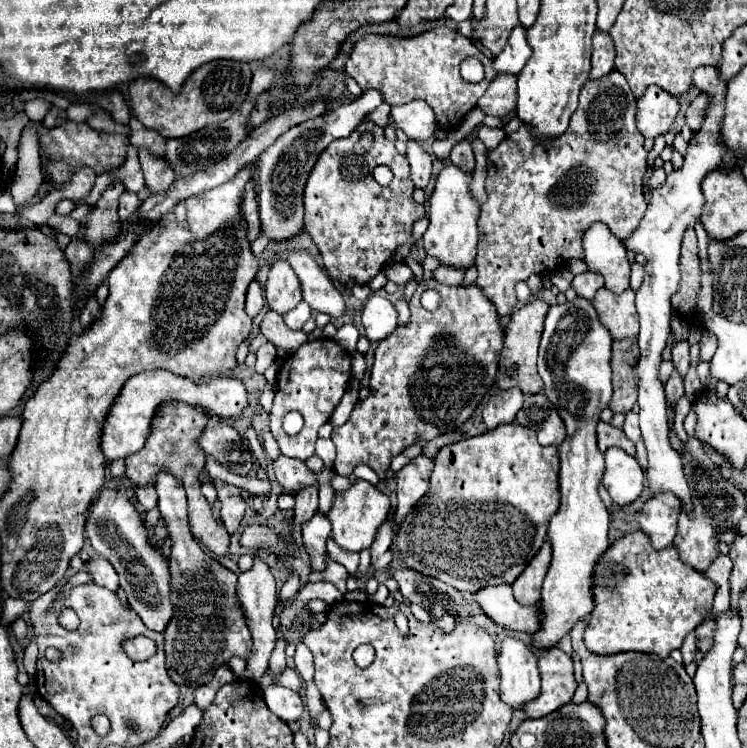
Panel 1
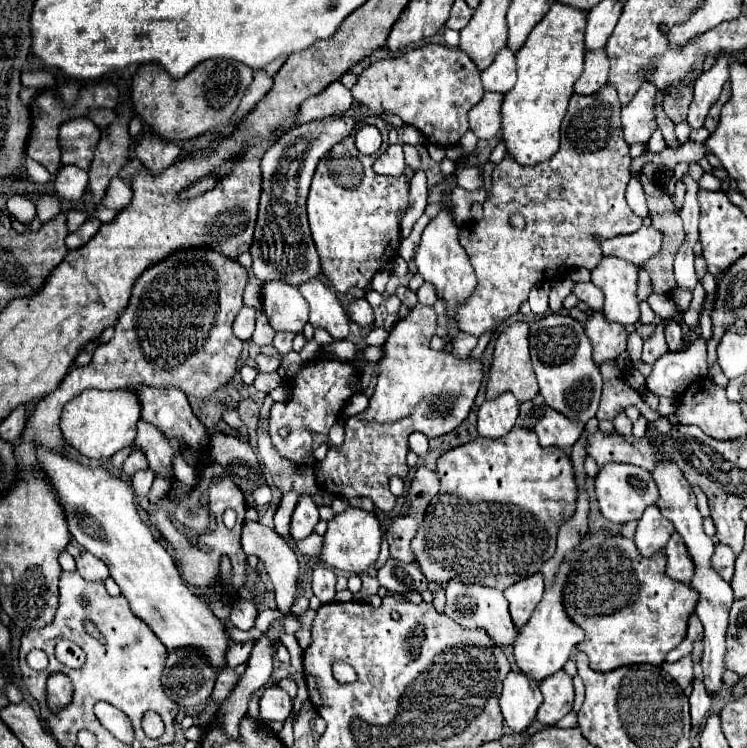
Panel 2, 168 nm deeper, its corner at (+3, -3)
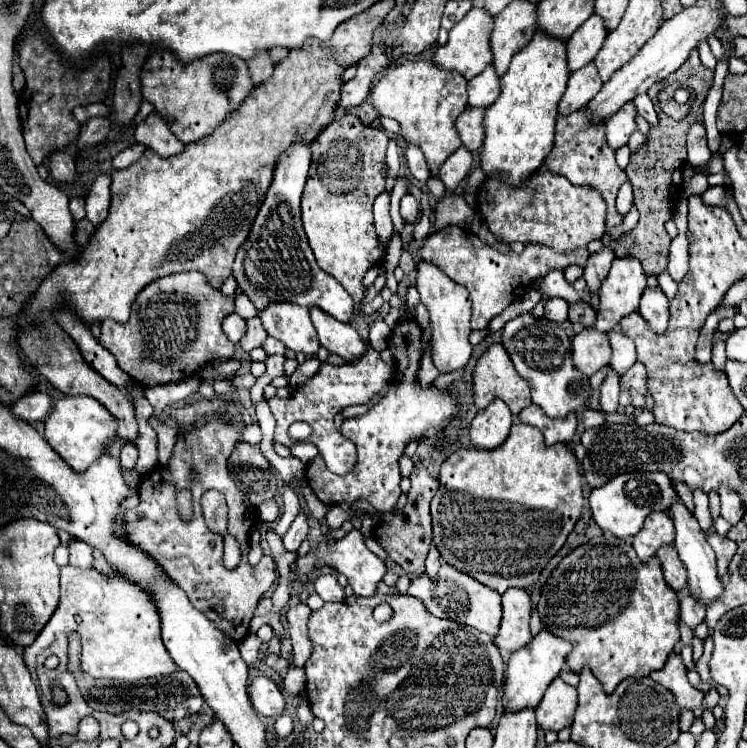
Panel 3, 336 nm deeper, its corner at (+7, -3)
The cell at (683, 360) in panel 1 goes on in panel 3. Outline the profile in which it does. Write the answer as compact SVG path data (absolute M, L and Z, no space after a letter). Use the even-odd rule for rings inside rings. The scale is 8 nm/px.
M645 288L639 304L639 314L645 318L653 332L667 332L669 326L669 300L661 288Z

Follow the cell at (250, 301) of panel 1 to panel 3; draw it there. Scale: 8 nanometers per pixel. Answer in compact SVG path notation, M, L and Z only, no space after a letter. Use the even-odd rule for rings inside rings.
M229 314L225 320L223 320L223 332L227 334L227 338L237 344L243 336L245 336L245 328L247 328L247 322L239 316L239 314Z

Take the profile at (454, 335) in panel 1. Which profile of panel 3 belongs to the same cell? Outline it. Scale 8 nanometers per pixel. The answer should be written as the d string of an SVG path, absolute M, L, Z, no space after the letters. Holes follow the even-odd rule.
M403 320L391 330L389 348L395 360L395 378L389 384L389 392L383 398L379 398L379 402L373 404L367 414L347 418L341 426L341 434L345 434L345 438L357 446L355 468L349 474L339 476L325 468L321 456L317 456L313 462L307 464L305 480L325 506L341 502L353 504L357 500L367 500L377 512L383 514L391 512L401 496L399 458L403 456L405 446L413 440L435 436L457 414L459 406L457 394L453 394L451 390L441 390L433 384L421 386L417 378L425 348L423 348L423 330L415 320Z

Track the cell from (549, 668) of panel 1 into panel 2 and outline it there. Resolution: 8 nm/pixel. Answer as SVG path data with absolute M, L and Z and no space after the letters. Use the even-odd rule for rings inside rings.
M559 670L557 674L549 676L549 680L543 680L539 688L543 694L543 704L537 712L537 720L545 726L553 726L573 710L573 680L569 674L565 674L565 670Z

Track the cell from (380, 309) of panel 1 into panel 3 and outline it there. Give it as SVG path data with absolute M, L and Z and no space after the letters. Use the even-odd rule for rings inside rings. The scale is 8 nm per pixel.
M295 140L279 158L273 170L271 186L253 222L253 228L237 252L233 264L233 276L241 292L245 292L257 310L265 308L271 300L289 300L301 306L319 306L327 314L341 322L351 322L355 312L355 302L341 288L341 284L325 274L311 252L307 236L301 222L301 194L305 188L307 172L311 166L311 144L305 140Z

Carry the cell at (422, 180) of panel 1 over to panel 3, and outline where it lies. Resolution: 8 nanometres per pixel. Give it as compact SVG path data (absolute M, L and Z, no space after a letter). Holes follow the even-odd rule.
M405 194L401 198L401 216L403 216L405 224L409 224L409 222L413 224L417 220L417 216L419 216L419 202L417 202L417 198L413 194Z

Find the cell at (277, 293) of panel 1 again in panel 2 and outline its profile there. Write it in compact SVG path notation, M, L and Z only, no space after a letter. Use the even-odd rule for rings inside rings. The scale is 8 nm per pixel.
M283 280L263 286L263 312L277 332L301 334L309 320L309 306L305 304L305 298L295 286Z

